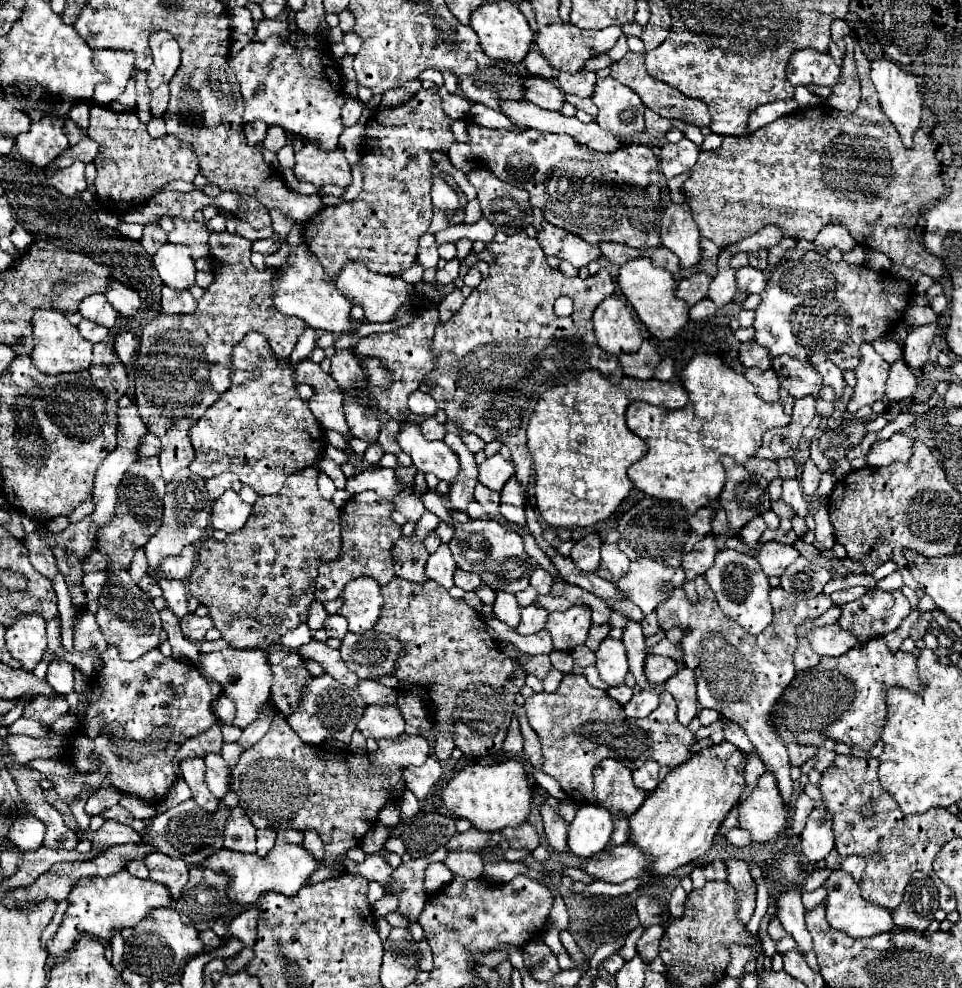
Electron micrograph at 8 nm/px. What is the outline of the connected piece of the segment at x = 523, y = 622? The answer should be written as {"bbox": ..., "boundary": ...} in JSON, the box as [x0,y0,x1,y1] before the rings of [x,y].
{"bbox":[516,605,548,635],"boundary":[[[528,605],[528,607],[522,607],[520,609],[520,625],[516,627],[516,631],[520,635],[534,635],[538,631],[542,631],[546,627],[546,619],[548,619],[548,613],[536,605]]]}

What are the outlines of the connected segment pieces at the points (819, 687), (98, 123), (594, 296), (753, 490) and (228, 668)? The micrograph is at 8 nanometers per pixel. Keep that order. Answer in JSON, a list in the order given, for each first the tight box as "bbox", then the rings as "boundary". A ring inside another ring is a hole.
[{"bbox":[772,637,924,751],"boundary":[[[876,637],[860,647],[850,649],[848,653],[840,657],[822,657],[822,661],[816,667],[796,673],[794,681],[788,685],[782,699],[778,701],[772,721],[778,727],[778,733],[784,743],[798,741],[804,745],[808,743],[820,745],[826,737],[830,737],[834,741],[842,741],[842,743],[848,743],[866,751],[878,741],[878,735],[882,731],[882,721],[888,713],[886,693],[892,687],[906,687],[906,689],[922,691],[924,683],[918,677],[916,657],[912,653],[904,653],[904,651],[894,653],[886,647],[886,641],[882,637]]]},{"bbox":[87,105,198,211],"boundary":[[[92,105],[87,136],[100,145],[94,165],[98,169],[94,189],[100,205],[106,211],[128,211],[152,195],[156,195],[172,179],[194,179],[198,169],[198,157],[190,143],[182,143],[174,135],[152,139],[146,125],[134,111],[117,113],[108,107]]]},{"bbox":[420,231,624,491],"boundary":[[[524,231],[510,235],[504,243],[488,243],[488,249],[496,253],[496,265],[490,267],[490,277],[484,279],[464,301],[462,309],[452,315],[450,321],[440,323],[434,335],[434,369],[424,377],[420,391],[428,393],[440,409],[446,411],[448,419],[460,425],[466,431],[476,433],[480,439],[500,441],[512,451],[512,459],[518,467],[516,479],[522,483],[524,491],[530,483],[532,475],[532,457],[526,447],[526,425],[534,407],[544,391],[566,385],[578,373],[586,369],[598,369],[612,381],[622,381],[624,373],[620,367],[618,357],[600,349],[594,327],[592,327],[592,313],[600,305],[600,301],[616,291],[616,283],[612,281],[606,269],[600,269],[596,275],[580,279],[580,277],[566,277],[560,269],[538,269],[550,267],[546,263],[546,255],[536,239],[530,239]],[[560,295],[568,295],[574,301],[574,311],[570,317],[556,317],[554,315],[554,301]]]},{"bbox":[718,457,770,533],"boundary":[[[722,457],[722,463],[728,479],[718,503],[726,509],[730,529],[738,533],[750,519],[770,509],[768,481],[760,475],[748,473],[732,457]]]},{"bbox":[196,649,272,729],"boundary":[[[224,649],[218,653],[202,653],[200,659],[196,661],[198,671],[210,679],[218,681],[224,687],[224,693],[236,703],[236,717],[234,725],[244,729],[250,725],[258,713],[256,709],[270,699],[270,687],[272,687],[272,671],[268,663],[268,651],[266,649],[250,649],[250,651],[234,651],[234,649]]]}]

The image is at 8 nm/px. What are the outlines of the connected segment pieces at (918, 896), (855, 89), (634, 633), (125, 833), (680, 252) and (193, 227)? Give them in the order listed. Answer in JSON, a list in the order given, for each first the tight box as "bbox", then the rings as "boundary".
[{"bbox":[892,873,938,931],"boundary":[[[914,873],[904,891],[904,901],[892,913],[894,925],[898,929],[926,931],[934,919],[934,911],[938,911],[938,887],[934,879],[924,873]]]},{"bbox":[828,37,860,111],"boundary":[[[846,37],[846,55],[844,55],[844,67],[840,73],[840,81],[832,87],[832,95],[828,97],[828,103],[834,109],[840,111],[854,111],[860,105],[860,79],[856,75],[854,65],[854,39]]]},{"bbox":[622,621,650,687],"boundary":[[[634,621],[628,623],[628,627],[624,629],[624,637],[622,641],[626,643],[626,651],[628,651],[628,657],[630,657],[630,667],[632,667],[632,673],[638,675],[638,685],[640,687],[650,687],[650,683],[646,681],[644,673],[642,673],[642,665],[644,665],[644,659],[646,659],[646,643],[644,643],[644,635],[642,635],[642,627]]]},{"bbox":[92,821,140,849],"boundary":[[[104,821],[104,825],[92,835],[92,845],[102,849],[102,847],[112,847],[112,845],[120,845],[120,843],[140,843],[140,835],[130,827],[130,825],[122,825],[118,821]]]},{"bbox":[660,203,700,269],"boundary":[[[672,203],[662,217],[660,241],[666,249],[674,251],[682,269],[690,269],[700,261],[700,231],[692,219],[688,203]]]},{"bbox":[168,217,210,259],"boundary":[[[174,217],[174,225],[176,225],[176,229],[172,233],[168,233],[170,243],[180,243],[180,245],[190,247],[194,259],[210,255],[210,245],[208,245],[210,231],[206,229],[204,223],[198,223],[194,219],[186,221],[186,219]]]}]

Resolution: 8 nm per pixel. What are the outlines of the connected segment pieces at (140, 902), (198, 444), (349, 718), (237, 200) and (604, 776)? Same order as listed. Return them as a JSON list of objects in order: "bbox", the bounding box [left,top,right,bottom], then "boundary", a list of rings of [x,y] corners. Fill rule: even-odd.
[{"bbox":[48,869,174,955],"boundary":[[[126,869],[118,871],[110,877],[90,877],[82,879],[72,887],[72,893],[68,895],[68,911],[58,927],[58,933],[50,941],[48,953],[50,955],[64,955],[68,949],[72,949],[72,943],[82,933],[96,933],[98,939],[112,939],[116,931],[124,927],[136,927],[142,919],[150,915],[150,909],[158,907],[174,907],[174,899],[170,897],[170,891],[166,885],[160,885],[152,879],[138,879],[132,877]],[[84,923],[92,923],[94,927],[88,927]]]},{"bbox":[190,333,326,495],"boundary":[[[248,333],[232,353],[232,385],[226,393],[218,397],[214,405],[210,405],[192,427],[190,441],[196,451],[196,461],[190,465],[190,471],[202,479],[210,479],[222,471],[232,471],[240,475],[244,485],[250,485],[258,495],[276,495],[282,487],[284,477],[304,469],[314,467],[318,457],[324,455],[324,439],[326,431],[318,425],[316,417],[310,413],[308,403],[300,399],[294,385],[294,369],[290,365],[278,365],[270,345],[260,333]]]},{"bbox":[288,675,366,745],"boundary":[[[330,675],[314,677],[306,687],[308,687],[308,691],[304,693],[304,697],[300,701],[298,713],[294,713],[288,719],[290,727],[298,733],[298,737],[306,745],[320,745],[326,739],[336,739],[336,741],[342,741],[344,745],[350,745],[352,733],[356,731],[358,717],[362,717],[362,713],[366,709],[366,703],[360,697],[360,693],[346,685],[338,685],[338,681],[334,681],[334,677],[330,677]]]},{"bbox":[206,193,270,229],"boundary":[[[222,193],[216,199],[210,199],[206,205],[216,205],[216,207],[222,207],[226,211],[232,211],[234,215],[238,215],[242,221],[250,223],[256,229],[270,225],[268,209],[262,203],[254,201],[254,197],[236,195],[236,193]]]},{"bbox":[594,761,646,851],"boundary":[[[602,761],[594,767],[594,797],[596,801],[612,813],[614,833],[608,851],[614,845],[628,841],[628,817],[644,803],[646,791],[640,791],[632,781],[632,771],[620,761]]]}]

